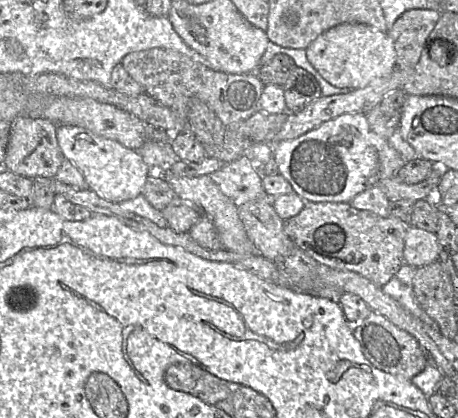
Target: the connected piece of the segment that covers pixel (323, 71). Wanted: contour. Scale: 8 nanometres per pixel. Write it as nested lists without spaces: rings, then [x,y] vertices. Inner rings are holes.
[[[359,23],[337,25],[313,40],[306,48],[306,57],[320,76],[338,88],[362,88],[374,80],[390,74],[396,67],[396,51],[387,32]]]

